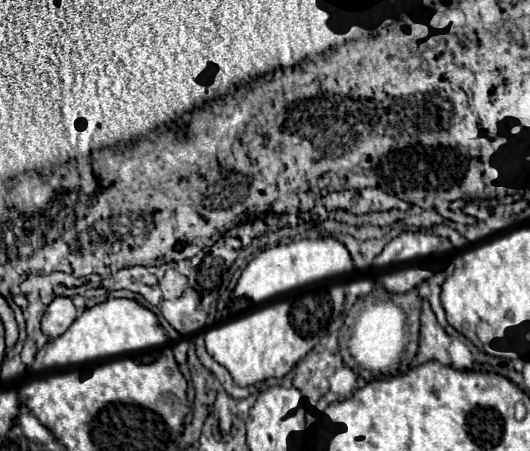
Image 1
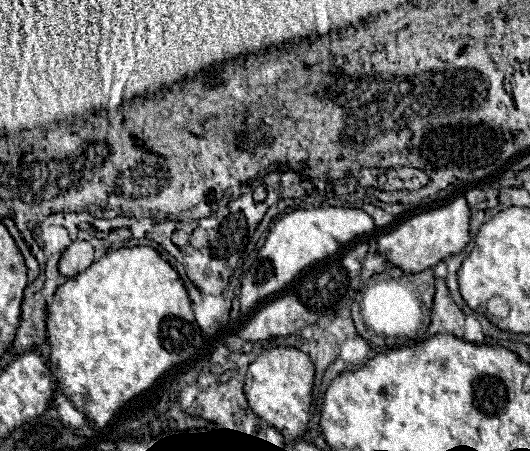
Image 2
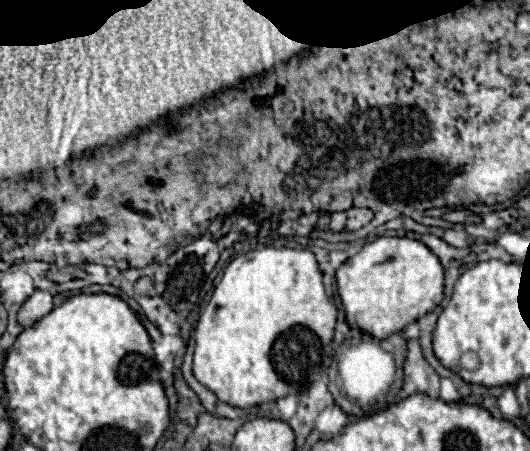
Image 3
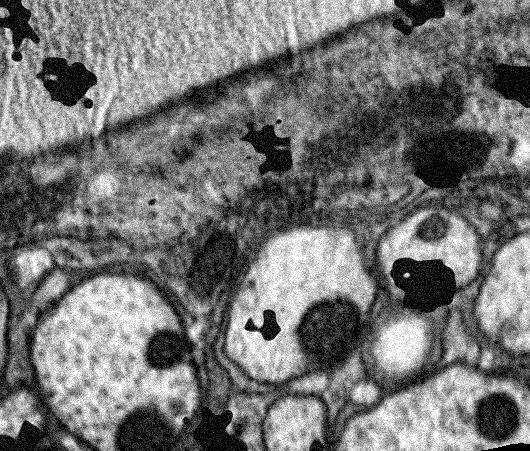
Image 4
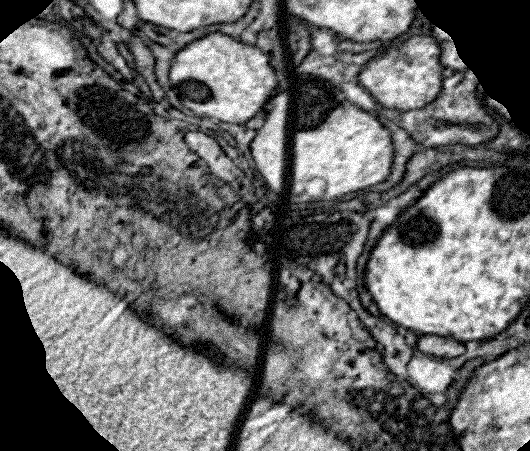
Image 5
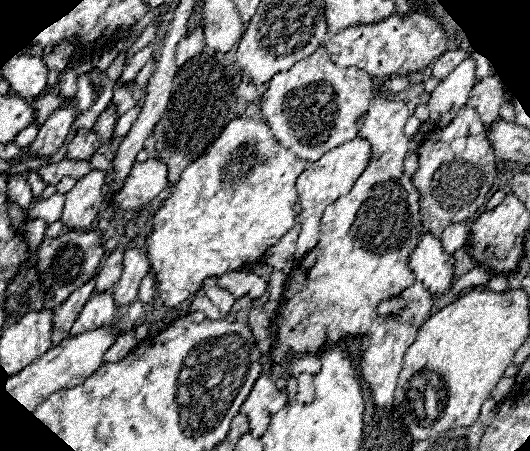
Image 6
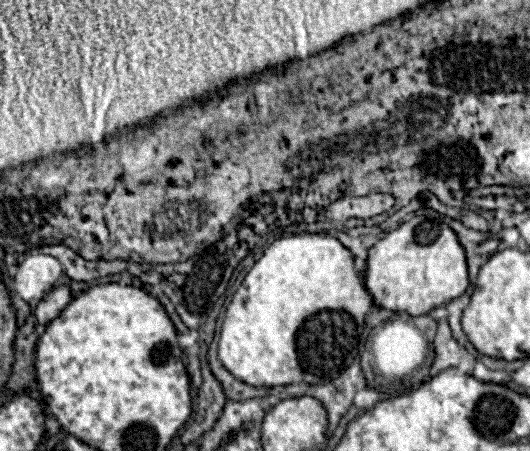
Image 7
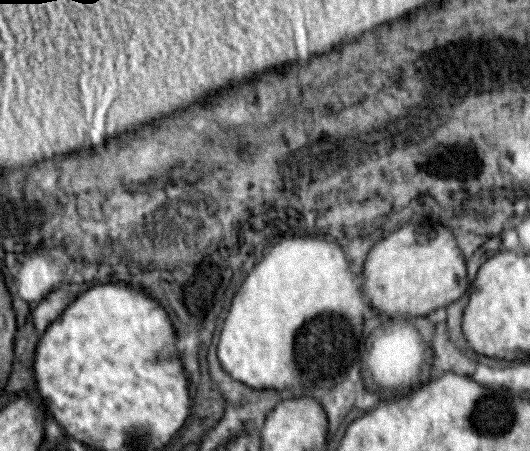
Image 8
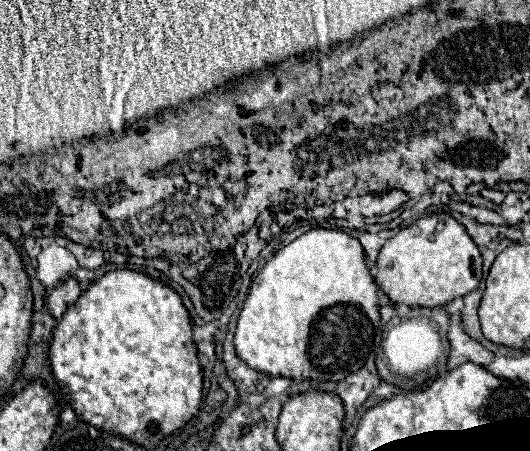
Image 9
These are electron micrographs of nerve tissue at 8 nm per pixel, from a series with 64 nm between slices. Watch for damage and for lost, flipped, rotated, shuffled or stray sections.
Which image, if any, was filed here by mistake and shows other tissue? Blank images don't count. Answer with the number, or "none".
6

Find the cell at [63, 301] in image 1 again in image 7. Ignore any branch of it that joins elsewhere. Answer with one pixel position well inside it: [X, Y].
[53, 305]

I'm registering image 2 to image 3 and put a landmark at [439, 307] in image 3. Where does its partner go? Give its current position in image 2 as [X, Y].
[463, 252]

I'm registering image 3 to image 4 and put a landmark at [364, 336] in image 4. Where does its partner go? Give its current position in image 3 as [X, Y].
[328, 368]

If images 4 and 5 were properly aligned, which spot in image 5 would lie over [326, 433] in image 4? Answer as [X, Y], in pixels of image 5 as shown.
[380, 53]

